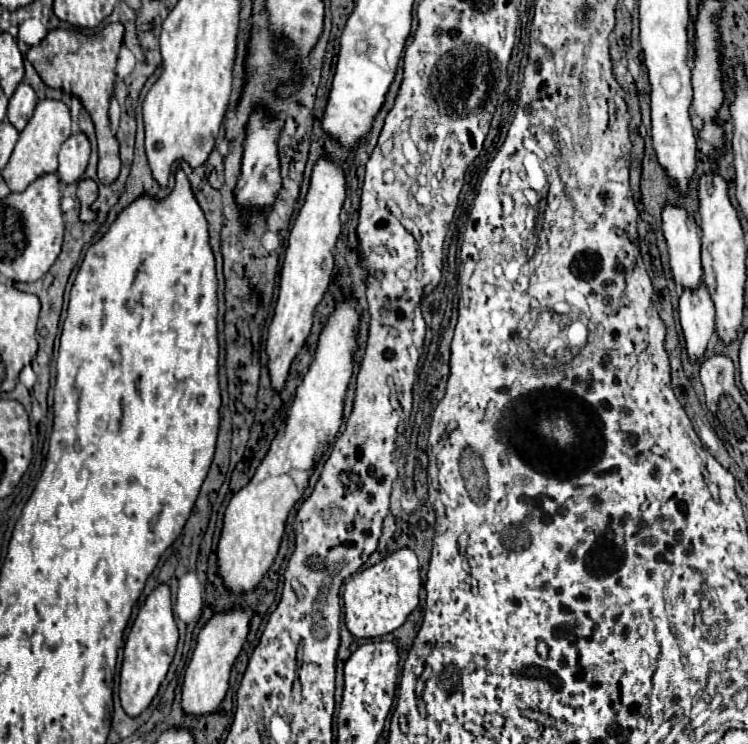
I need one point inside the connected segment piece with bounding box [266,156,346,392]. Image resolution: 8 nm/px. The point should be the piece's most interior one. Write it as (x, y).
(308, 262)

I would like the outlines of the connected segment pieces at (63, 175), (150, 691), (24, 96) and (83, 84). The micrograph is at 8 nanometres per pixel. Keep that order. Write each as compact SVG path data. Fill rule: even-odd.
M78 132L72 134L60 148L58 154L58 178L62 184L74 184L82 178L90 156L90 142L88 138Z
M160 584L138 610L138 616L124 644L124 660L120 670L120 700L128 716L140 716L150 706L152 698L158 694L158 688L166 678L166 672L174 658L176 642L178 628L172 616L170 588L166 584Z
M20 84L18 90L12 94L10 98L10 104L8 104L8 122L18 130L22 132L28 124L28 120L32 118L34 114L34 106L38 104L36 100L36 94L34 90L28 86L28 84Z
M108 24L100 34L80 34L74 30L50 30L48 36L26 52L28 62L36 68L42 82L50 88L62 88L64 93L76 96L82 106L88 110L94 122L97 145L98 166L97 178L102 184L112 184L120 172L120 156L118 156L118 142L110 134L108 122L108 106L114 96L114 82L116 82L116 60L118 50L122 46L124 26L122 24Z

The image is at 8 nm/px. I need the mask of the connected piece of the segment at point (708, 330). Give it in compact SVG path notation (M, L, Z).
M700 286L698 290L684 290L680 296L680 326L688 358L690 362L696 362L704 356L714 334L714 304L706 286Z

